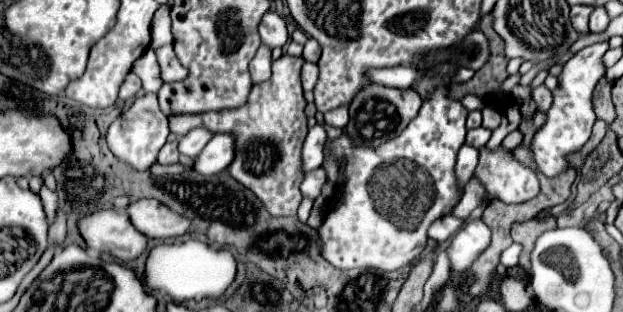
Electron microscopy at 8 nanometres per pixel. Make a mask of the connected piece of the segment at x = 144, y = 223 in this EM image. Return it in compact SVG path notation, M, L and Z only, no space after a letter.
M140 199L128 207L134 227L152 239L174 239L190 233L192 221L176 215L170 207L156 199Z

